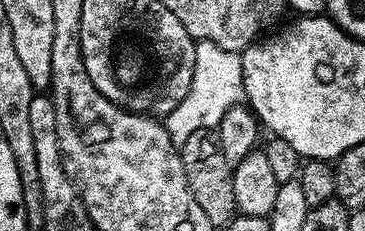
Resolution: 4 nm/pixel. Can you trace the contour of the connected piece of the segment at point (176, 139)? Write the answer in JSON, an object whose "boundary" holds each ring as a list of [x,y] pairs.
{"boundary":[[[201,39],[195,48],[194,78],[190,90],[164,120],[172,142],[179,147],[194,132],[215,129],[229,108],[239,105],[244,99],[240,54]]]}

